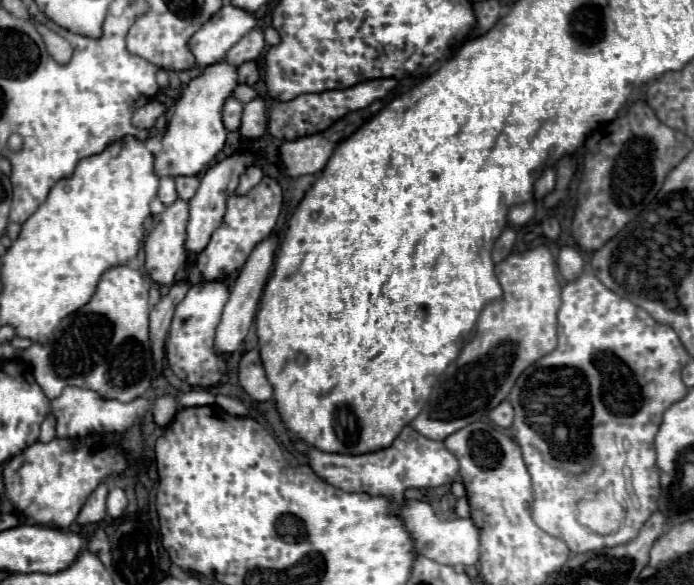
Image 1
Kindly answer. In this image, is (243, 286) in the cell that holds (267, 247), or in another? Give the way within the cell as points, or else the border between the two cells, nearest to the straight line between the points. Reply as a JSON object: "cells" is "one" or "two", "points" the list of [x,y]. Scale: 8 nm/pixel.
{"cells":"one","points":[[258,266]]}

